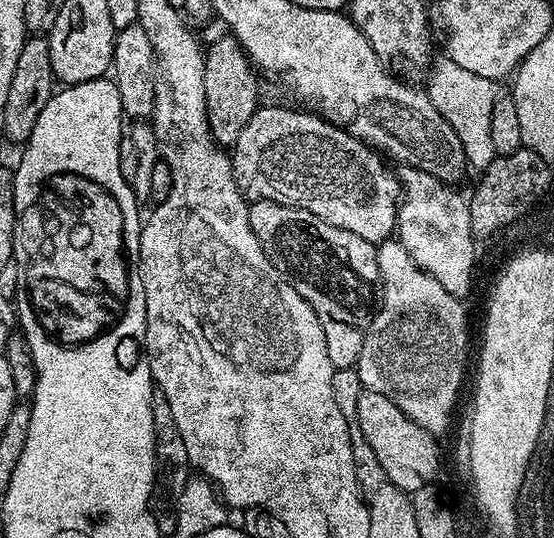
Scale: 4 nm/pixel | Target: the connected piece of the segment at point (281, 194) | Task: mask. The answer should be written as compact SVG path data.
M259 106L232 148L236 185L247 200L271 199L285 207L307 211L328 225L364 237L369 243L377 245L391 238L396 231L398 204L402 197L402 184L397 174L382 164L383 156L375 148L349 135L321 114L313 114L293 111L290 107Z

